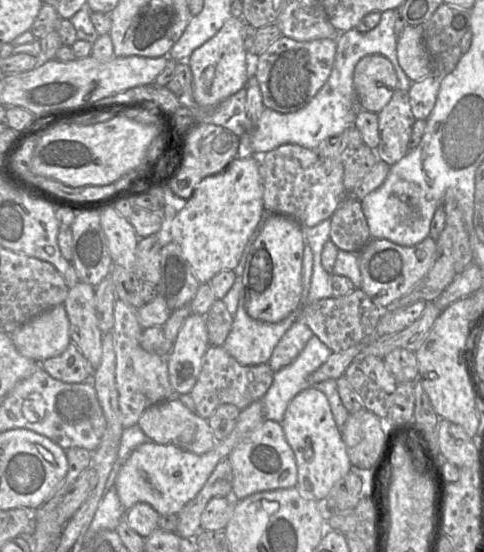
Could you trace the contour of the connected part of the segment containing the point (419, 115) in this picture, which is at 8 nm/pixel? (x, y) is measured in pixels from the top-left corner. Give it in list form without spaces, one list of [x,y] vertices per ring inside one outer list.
[[[429,75],[419,81],[412,82],[408,91],[411,110],[416,120],[427,120],[432,112],[442,77]]]

